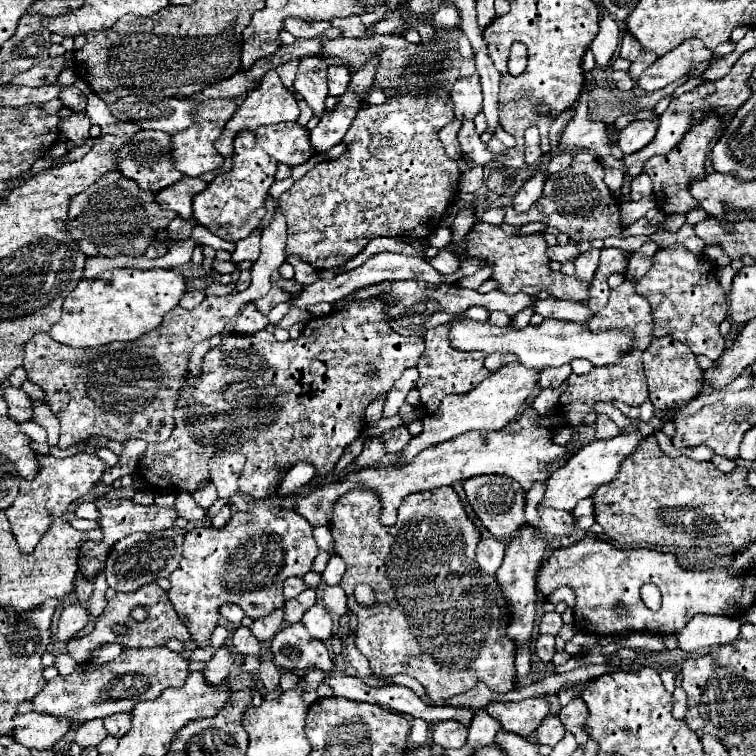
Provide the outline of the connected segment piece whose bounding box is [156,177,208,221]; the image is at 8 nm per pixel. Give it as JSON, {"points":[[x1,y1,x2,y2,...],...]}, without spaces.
{"points":[[182,177,178,183,164,187,160,193,156,193,156,201,164,209,176,211,184,221,192,221,192,199,206,189,206,181,196,177]]}

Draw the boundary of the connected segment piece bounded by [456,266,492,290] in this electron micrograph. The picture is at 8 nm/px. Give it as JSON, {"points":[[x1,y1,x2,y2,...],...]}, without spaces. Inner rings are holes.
{"points":[[484,266,471,276,464,277,457,281,456,285,462,288,468,288,477,290,482,282,490,278,492,274,492,268,490,266]]}

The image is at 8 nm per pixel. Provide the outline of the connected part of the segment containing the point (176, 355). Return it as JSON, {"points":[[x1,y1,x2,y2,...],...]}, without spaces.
{"points":[[234,293,226,297,206,297,200,307,190,311,174,307,156,329,132,343,92,347,92,361,86,351,74,351,54,341,46,331,32,335,26,343,24,367,28,379,44,389,44,403,60,417,58,447,72,447,92,435,104,435,116,441,130,437,144,439,146,443,166,441,174,429,174,401,186,377,192,347,222,333,242,305,242,293]]}

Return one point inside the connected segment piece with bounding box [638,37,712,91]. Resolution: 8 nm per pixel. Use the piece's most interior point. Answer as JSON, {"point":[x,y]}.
{"point":[669,67]}

